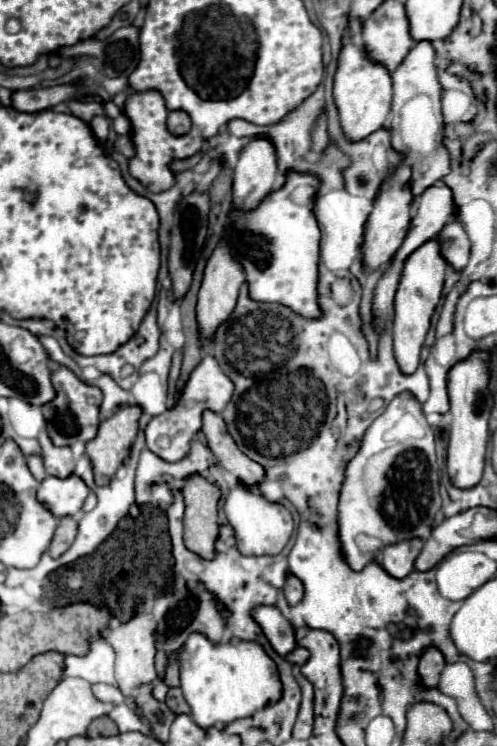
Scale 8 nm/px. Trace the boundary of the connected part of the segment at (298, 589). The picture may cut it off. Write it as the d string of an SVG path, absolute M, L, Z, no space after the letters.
M289 574L287 580L285 580L285 586L283 586L283 594L285 594L285 598L287 598L287 602L291 606L299 604L301 598L303 598L303 584L301 584L301 580L297 576Z

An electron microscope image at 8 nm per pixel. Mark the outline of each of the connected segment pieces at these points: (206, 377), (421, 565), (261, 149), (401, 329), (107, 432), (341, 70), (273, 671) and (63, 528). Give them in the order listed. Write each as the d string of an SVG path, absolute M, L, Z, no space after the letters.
M205 356L201 360L201 364L191 372L189 382L187 382L179 402L171 410L155 416L149 422L149 426L145 428L145 438L147 438L149 450L155 452L157 456L161 456L167 462L177 462L183 456L187 456L189 446L191 446L191 438L201 430L203 410L209 408L213 412L221 412L225 408L225 404L231 400L233 390L235 390L235 386L231 382L231 378L221 370L217 358Z
M461 512L451 518L445 518L439 526L435 526L431 538L425 540L425 546L415 560L415 568L417 570L431 570L455 548L465 546L465 544L473 544L475 540L469 540L469 538L463 538L457 534L459 528L465 528L469 524L469 516L471 514Z
M251 138L235 164L233 206L241 210L255 208L271 190L281 184L277 170L277 152L269 138Z
M435 238L427 240L417 250L413 250L403 262L401 280L399 280L399 286L395 292L393 348L395 348L395 358L399 362L399 368L405 374L413 374L417 370L421 346L423 346L425 334L429 330L429 320L431 320L431 314L441 298L445 270L447 270L447 260L441 256L441 248Z
M125 406L103 420L97 436L87 442L87 456L91 458L97 486L109 484L117 468L129 456L129 448L139 430L139 418L139 406Z
M351 34L343 36L343 46L339 52L339 64L335 72L335 84L333 84L333 98L339 108L339 118L343 122L343 130L347 138L361 140L367 134L383 128L389 110L391 110L391 72L369 58L365 52L365 46L355 44Z
M193 632L181 652L181 690L191 708L193 720L203 728L223 730L229 722L253 716L257 710L281 698L281 680L275 662L255 640L211 642L205 634Z
M63 516L59 520L59 526L57 526L55 536L53 536L53 542L49 546L49 554L53 558L61 556L73 544L75 534L77 534L77 520L73 516Z

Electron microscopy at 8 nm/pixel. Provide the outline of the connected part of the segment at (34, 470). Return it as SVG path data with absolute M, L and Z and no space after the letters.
M29 456L27 458L27 464L29 464L29 470L31 470L31 474L41 482L45 476L47 476L47 472L45 472L45 466L43 466L43 458L41 456Z

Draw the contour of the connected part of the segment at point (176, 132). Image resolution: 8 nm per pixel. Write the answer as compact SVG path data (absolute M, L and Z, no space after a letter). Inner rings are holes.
M169 112L167 116L167 128L173 136L183 136L191 128L191 118L185 112Z

